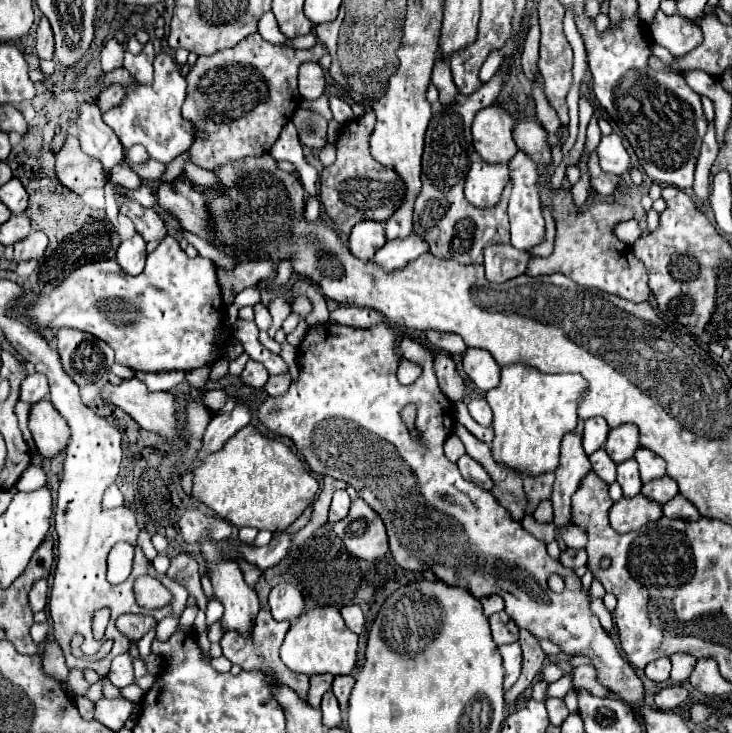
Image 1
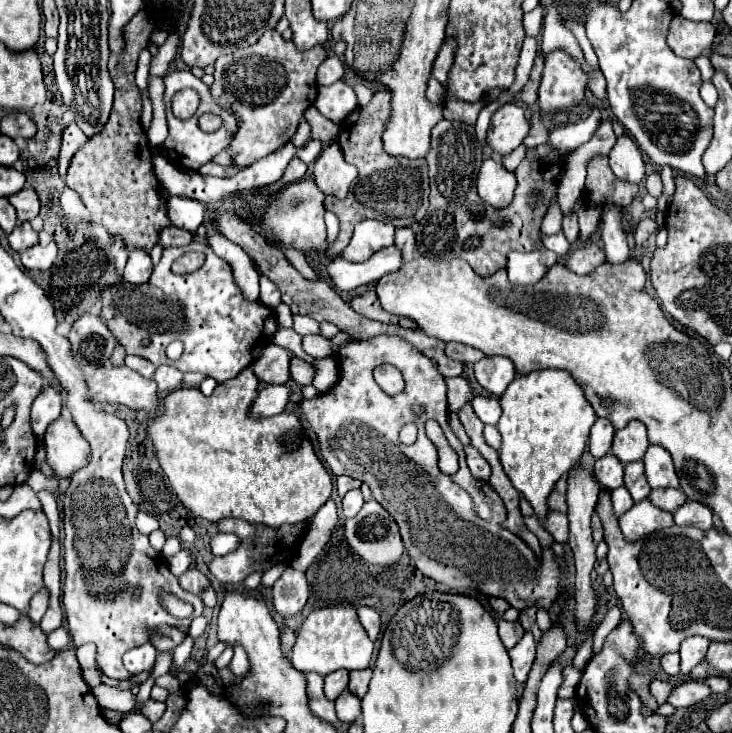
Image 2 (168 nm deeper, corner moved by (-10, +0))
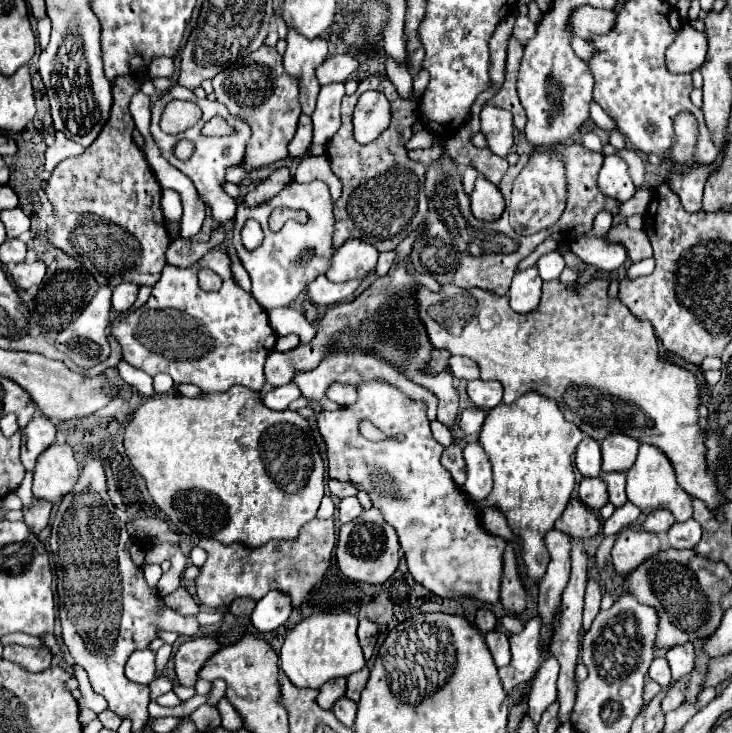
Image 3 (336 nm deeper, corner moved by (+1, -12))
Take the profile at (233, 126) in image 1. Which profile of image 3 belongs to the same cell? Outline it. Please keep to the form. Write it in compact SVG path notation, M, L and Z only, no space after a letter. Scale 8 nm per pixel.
M263 44L257 52L245 56L235 66L229 66L225 72L219 72L213 78L213 90L217 102L221 102L235 118L245 120L251 128L251 138L245 146L245 156L239 164L245 172L269 166L289 156L287 146L295 136L297 120L301 114L299 84L297 78L285 72L281 54L275 48Z

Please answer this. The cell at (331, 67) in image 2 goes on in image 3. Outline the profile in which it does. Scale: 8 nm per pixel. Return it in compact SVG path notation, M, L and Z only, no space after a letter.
M351 52L337 54L327 58L319 68L317 68L317 80L321 86L333 84L333 82L345 82L351 72L357 70L357 58Z

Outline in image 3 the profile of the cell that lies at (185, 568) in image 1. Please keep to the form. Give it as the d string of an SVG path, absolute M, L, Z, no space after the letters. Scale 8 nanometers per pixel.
M181 586L181 588L177 588L173 594L169 594L169 596L165 596L163 598L165 600L165 604L169 606L169 608L173 608L175 612L179 612L181 616L195 616L195 614L199 614L199 604L191 598L191 594Z

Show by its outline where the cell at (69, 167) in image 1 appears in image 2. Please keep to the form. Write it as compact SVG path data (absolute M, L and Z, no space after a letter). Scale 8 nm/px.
M72 122L68 128L64 128L62 148L60 148L60 154L58 154L58 172L60 172L62 178L66 176L68 162L72 160L72 154L74 154L78 148L82 148L86 142L88 142L88 136L86 136L74 122Z

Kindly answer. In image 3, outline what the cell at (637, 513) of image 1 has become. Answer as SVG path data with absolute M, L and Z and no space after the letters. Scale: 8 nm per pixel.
M633 526L621 528L611 550L615 572L625 576L627 572L635 570L645 558L657 554L657 550L661 550L661 540L657 534L637 530Z

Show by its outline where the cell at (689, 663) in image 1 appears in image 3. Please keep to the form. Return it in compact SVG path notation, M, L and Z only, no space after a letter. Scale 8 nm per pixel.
M681 644L667 652L667 662L671 666L673 680L679 680L681 676L687 676L695 668L695 648L693 644Z

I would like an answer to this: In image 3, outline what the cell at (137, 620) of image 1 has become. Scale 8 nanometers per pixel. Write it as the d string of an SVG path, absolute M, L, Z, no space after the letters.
M195 638L195 640L183 642L173 656L179 682L185 686L195 686L197 672L201 670L205 660L217 650L219 650L219 644L211 638Z

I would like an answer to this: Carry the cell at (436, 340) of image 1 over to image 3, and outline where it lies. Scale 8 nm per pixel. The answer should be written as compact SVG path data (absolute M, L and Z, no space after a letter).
M451 356L449 358L449 372L455 378L463 378L463 380L475 380L475 378L479 378L477 364L473 360L461 358L461 356Z

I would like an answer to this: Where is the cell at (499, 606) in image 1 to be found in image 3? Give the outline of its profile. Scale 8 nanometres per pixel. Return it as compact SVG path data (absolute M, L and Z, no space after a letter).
M479 608L477 618L475 618L475 626L485 634L485 632L497 628L497 618L489 608Z

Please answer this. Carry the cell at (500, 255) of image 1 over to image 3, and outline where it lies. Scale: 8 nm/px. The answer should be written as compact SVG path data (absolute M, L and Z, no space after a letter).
M537 266L527 268L527 270L519 270L513 276L511 288L509 288L509 304L515 312L531 312L537 308L539 298L541 298L541 276L537 272Z

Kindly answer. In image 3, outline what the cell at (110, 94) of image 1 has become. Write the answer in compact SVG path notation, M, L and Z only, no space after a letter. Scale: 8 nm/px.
M119 76L113 80L113 108L111 116L97 136L97 140L81 154L69 160L63 160L47 180L45 194L55 208L57 224L49 228L47 238L53 246L61 248L75 260L79 260L99 282L99 276L115 288L115 284L123 280L131 280L135 284L149 284L153 286L165 262L165 250L171 242L169 232L165 228L165 218L161 212L161 186L155 180L145 154L141 148L131 140L131 132L135 128L133 118L129 114L129 100L137 90L137 80L133 76Z

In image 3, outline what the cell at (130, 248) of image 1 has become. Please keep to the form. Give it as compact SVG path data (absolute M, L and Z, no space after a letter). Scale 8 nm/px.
M121 282L115 290L113 290L113 308L117 312L127 312L133 302L137 300L137 284L131 284L131 282Z

